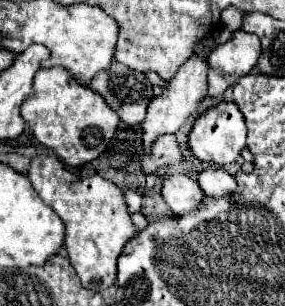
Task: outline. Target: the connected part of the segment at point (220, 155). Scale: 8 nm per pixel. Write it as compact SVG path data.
M222 101L220 105L208 109L204 115L198 117L192 133L190 133L190 149L192 155L204 163L216 163L216 165L226 165L234 163L242 149L246 147L246 123L244 117L240 115L240 109L232 101Z

